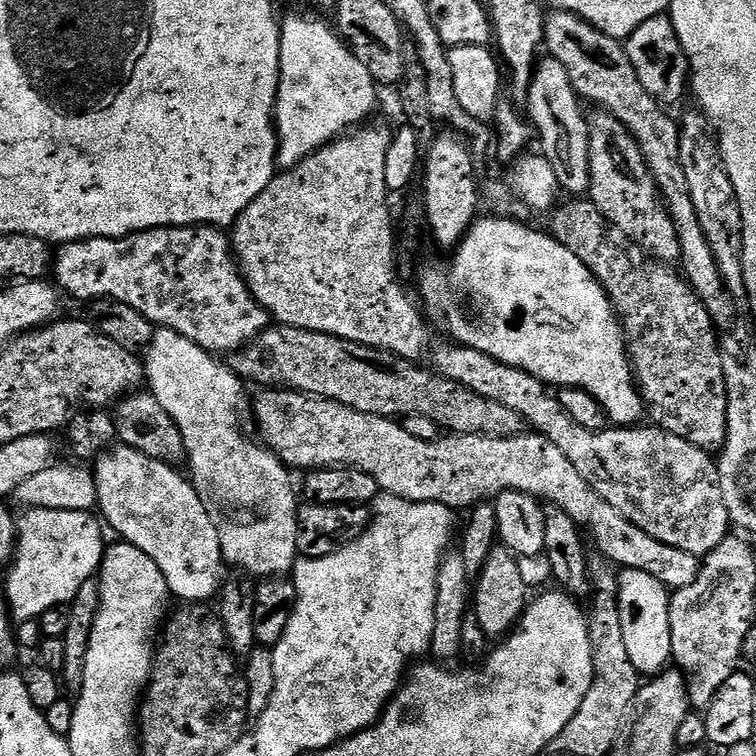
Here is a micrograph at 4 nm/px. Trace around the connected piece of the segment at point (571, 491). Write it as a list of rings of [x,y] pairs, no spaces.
[[[264,390],[256,400],[256,424],[260,427],[259,439],[265,448],[289,469],[304,468],[357,468],[366,470],[366,474],[378,482],[381,493],[397,496],[415,504],[445,504],[447,508],[471,510],[489,498],[501,496],[504,492],[521,492],[530,494],[535,500],[545,505],[566,510],[570,518],[596,543],[595,548],[604,558],[617,569],[642,570],[642,574],[650,574],[650,578],[658,578],[670,590],[690,586],[698,577],[701,557],[686,554],[686,550],[678,550],[678,546],[666,546],[666,542],[658,542],[658,538],[650,538],[646,530],[634,526],[610,502],[606,502],[574,470],[570,458],[554,446],[545,436],[539,434],[521,434],[510,438],[494,438],[493,436],[458,436],[455,434],[441,435],[438,440],[414,438],[403,426],[403,423],[386,416],[362,414],[358,410],[350,410],[350,406],[342,406],[333,400],[321,400],[295,390]]]

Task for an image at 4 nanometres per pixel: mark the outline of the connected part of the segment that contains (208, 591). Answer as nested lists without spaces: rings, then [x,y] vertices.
[[[113,446],[95,461],[94,471],[98,486],[98,512],[114,526],[119,539],[125,544],[133,544],[142,554],[154,558],[154,566],[162,570],[168,583],[169,593],[180,602],[208,602],[215,597],[222,587],[220,571],[226,568],[226,561],[220,543],[218,530],[202,506],[196,488],[187,475],[179,476],[177,469],[170,464],[150,458],[133,448]]]

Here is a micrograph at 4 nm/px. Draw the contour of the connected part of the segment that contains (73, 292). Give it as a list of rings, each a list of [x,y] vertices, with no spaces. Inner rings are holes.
[[[211,226],[151,228],[132,236],[75,240],[55,249],[51,275],[56,276],[55,287],[65,297],[87,302],[117,300],[134,306],[153,326],[177,331],[211,354],[236,352],[270,327],[268,311],[252,297],[240,273],[229,233]]]

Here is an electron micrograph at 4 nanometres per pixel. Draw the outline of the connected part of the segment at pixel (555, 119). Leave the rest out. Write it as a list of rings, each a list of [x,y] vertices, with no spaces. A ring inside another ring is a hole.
[[[551,58],[541,59],[532,76],[526,112],[538,133],[538,144],[540,140],[541,146],[544,147],[542,155],[553,166],[561,189],[576,198],[583,197],[591,184],[588,122],[586,112],[580,107],[582,101],[572,89],[570,74],[566,74],[566,66]]]

